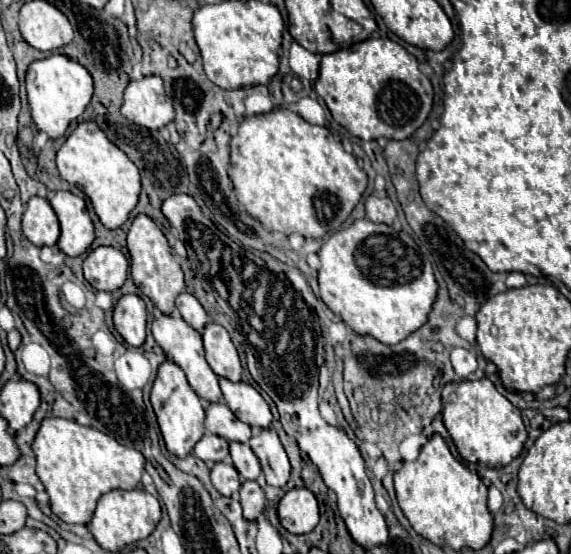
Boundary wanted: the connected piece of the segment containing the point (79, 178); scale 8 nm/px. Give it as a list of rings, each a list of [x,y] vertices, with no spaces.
[[[80,123],[60,147],[56,163],[60,177],[86,193],[94,213],[106,229],[118,229],[126,223],[130,211],[138,203],[140,173],[136,165],[114,143],[110,143],[96,123]]]

